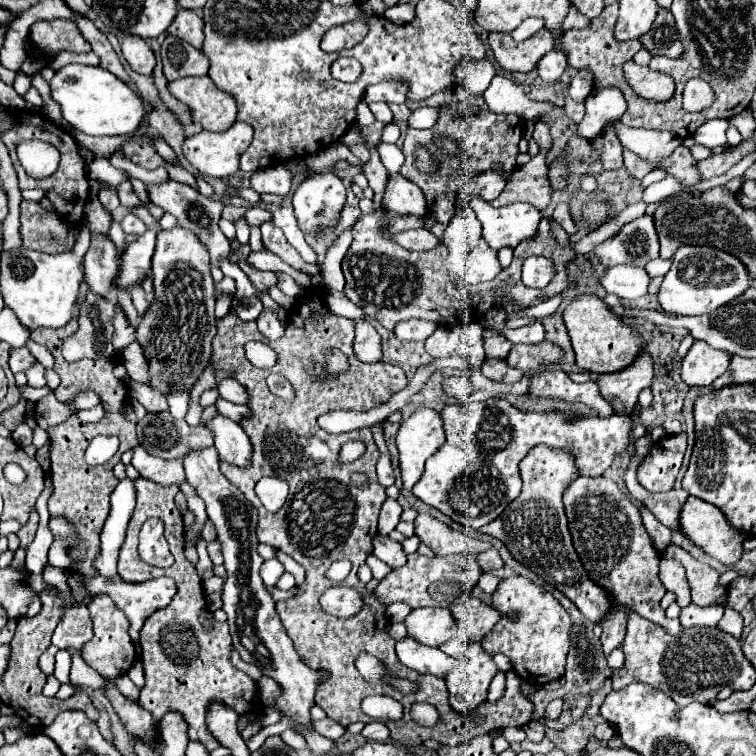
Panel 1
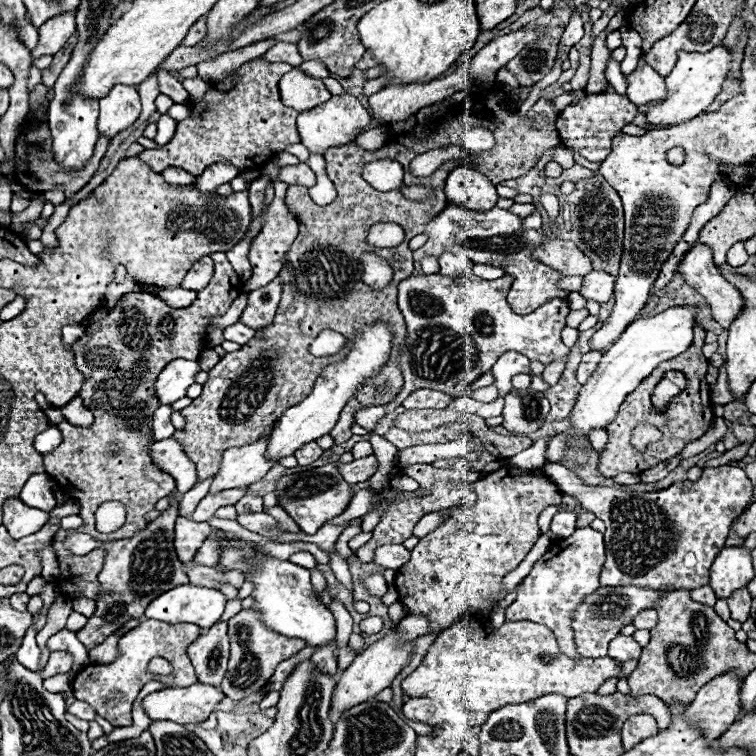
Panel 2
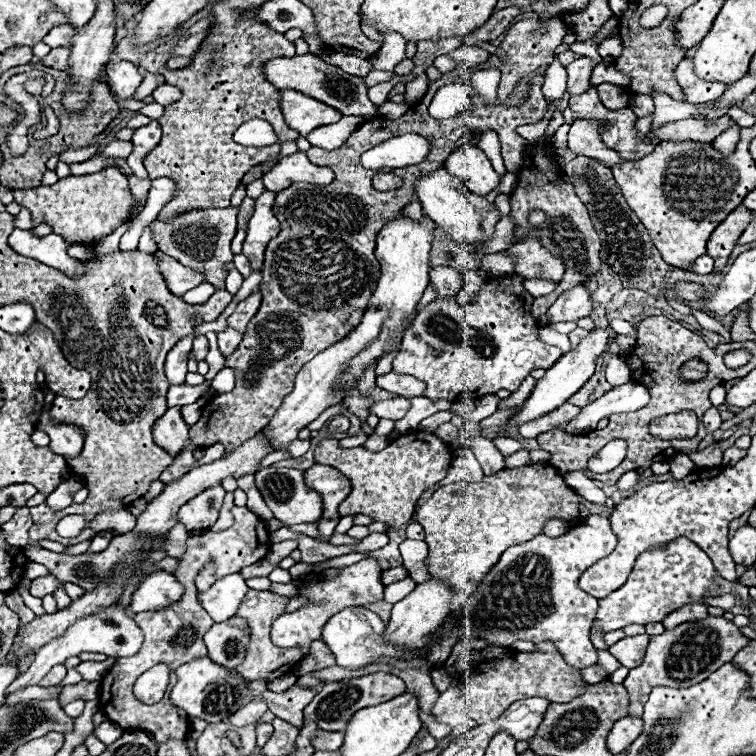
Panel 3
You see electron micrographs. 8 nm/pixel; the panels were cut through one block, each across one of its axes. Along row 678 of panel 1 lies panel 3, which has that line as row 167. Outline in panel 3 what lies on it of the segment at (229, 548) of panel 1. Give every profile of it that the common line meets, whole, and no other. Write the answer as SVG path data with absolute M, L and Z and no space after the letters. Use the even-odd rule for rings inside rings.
M296 152L288 158L282 158L270 172L266 172L262 176L264 186L272 192L286 190L294 182L308 182L308 184L326 186L332 180L334 180L334 172L330 168L310 164L304 152Z

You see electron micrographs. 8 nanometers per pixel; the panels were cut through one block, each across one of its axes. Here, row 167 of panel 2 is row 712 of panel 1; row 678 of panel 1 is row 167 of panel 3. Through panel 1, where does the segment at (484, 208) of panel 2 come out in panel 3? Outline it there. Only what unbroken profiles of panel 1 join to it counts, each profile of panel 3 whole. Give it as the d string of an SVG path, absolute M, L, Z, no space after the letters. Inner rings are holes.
M476 146L454 150L446 160L446 170L460 178L476 196L488 196L500 184L500 176L492 170L490 160Z

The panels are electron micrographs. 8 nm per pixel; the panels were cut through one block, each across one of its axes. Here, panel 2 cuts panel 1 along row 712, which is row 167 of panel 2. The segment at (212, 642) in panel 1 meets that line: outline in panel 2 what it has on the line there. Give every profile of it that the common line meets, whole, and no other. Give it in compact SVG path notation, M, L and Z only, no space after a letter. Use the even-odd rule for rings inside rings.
M262 58L250 60L234 70L228 78L212 82L206 96L190 104L190 116L178 122L174 138L160 150L140 152L140 160L148 162L152 170L162 173L164 166L180 166L182 170L200 176L206 166L228 160L238 170L264 164L270 156L282 152L288 144L300 142L296 130L298 112L280 102L278 80L292 70L286 62L266 62Z

